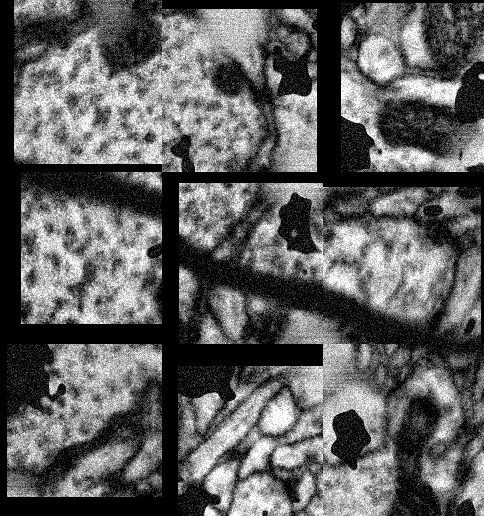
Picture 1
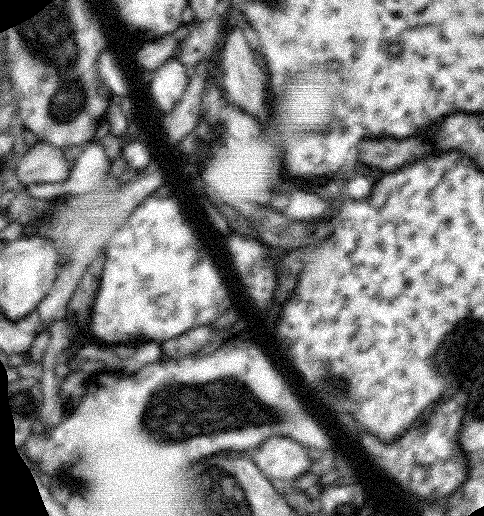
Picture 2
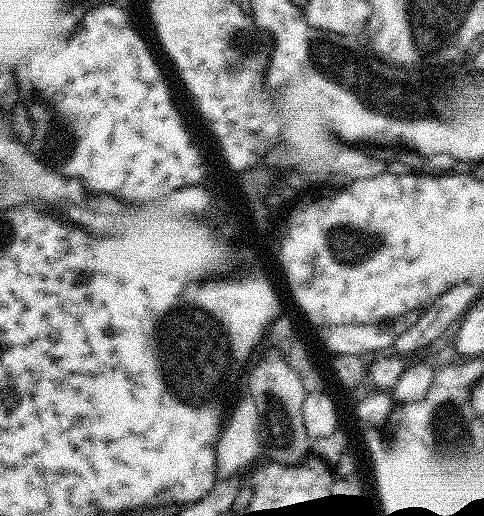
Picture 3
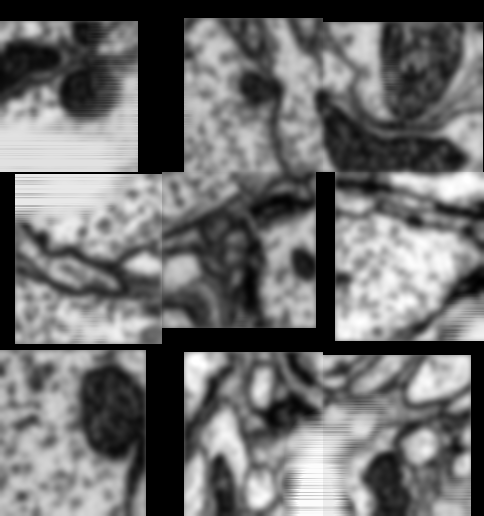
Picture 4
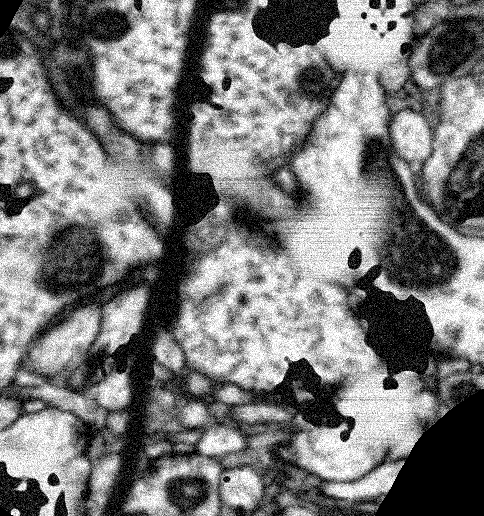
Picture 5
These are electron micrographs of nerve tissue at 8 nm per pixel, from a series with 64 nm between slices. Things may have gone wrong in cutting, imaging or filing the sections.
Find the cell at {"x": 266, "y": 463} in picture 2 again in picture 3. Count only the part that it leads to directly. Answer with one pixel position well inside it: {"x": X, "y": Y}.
{"x": 334, "y": 10}

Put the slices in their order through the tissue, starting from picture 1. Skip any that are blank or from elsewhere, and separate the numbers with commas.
1, 2, 5, 4, 3

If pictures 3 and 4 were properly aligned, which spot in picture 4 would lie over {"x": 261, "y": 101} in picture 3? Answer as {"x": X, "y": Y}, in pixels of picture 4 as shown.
{"x": 272, "y": 146}

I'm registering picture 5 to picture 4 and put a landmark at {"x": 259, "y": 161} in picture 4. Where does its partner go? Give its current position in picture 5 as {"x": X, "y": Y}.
{"x": 274, "y": 145}

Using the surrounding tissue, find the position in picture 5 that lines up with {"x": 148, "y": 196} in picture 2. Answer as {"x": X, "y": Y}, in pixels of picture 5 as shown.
{"x": 230, "y": 381}

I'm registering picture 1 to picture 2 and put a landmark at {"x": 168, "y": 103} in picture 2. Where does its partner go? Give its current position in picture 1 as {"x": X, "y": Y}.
{"x": 286, "y": 403}

